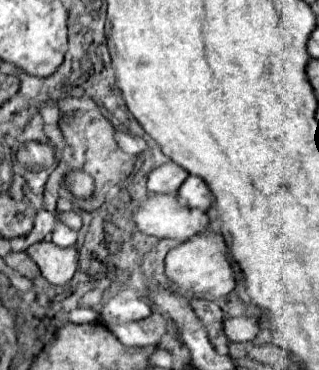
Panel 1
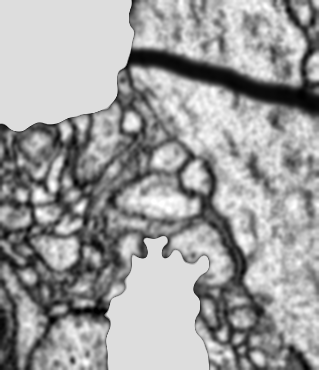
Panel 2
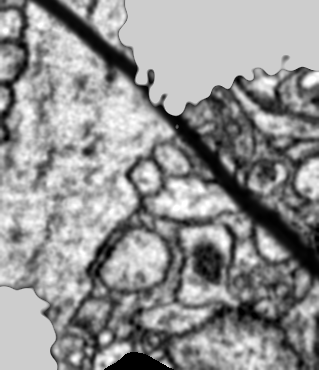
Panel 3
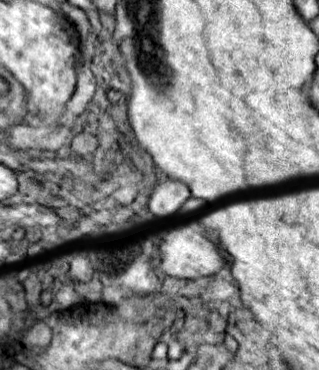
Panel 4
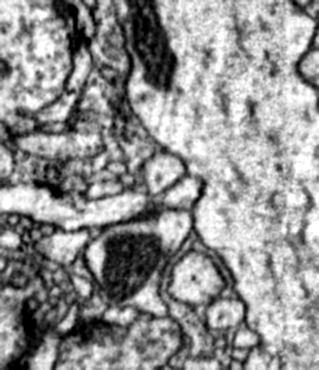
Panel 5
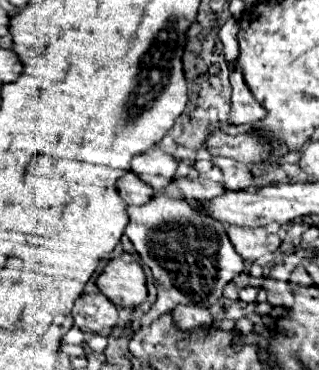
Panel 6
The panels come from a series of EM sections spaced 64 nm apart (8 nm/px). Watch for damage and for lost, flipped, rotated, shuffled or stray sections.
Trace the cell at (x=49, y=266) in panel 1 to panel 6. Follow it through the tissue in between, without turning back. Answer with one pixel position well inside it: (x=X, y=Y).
(x=250, y=244)

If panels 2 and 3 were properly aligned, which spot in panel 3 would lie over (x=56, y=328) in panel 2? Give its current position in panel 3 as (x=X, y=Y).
(x=274, y=333)

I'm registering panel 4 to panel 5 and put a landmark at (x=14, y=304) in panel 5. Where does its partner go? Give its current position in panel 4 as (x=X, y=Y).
(x=9, y=284)

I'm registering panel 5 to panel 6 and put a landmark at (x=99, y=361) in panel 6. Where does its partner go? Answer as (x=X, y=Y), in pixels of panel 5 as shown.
(x=219, y=361)

